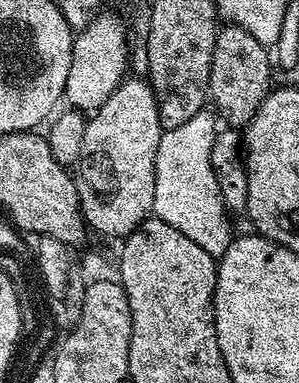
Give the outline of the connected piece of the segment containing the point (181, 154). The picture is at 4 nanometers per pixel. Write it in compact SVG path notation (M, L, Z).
M201 111L188 123L175 129L165 130L160 139L160 147L156 147L156 191L154 192L153 216L159 217L164 223L175 225L192 243L204 247L208 255L220 259L224 251L228 251L230 242L234 240L235 230L230 230L231 214L228 212L224 199L221 197L221 185L216 171L213 170L212 147L216 134L215 118Z

